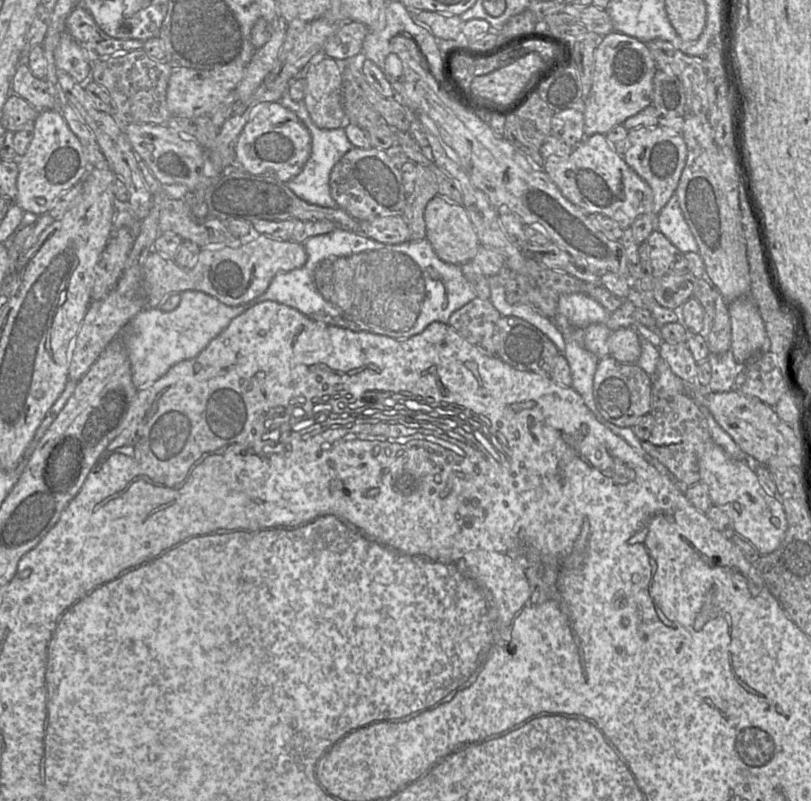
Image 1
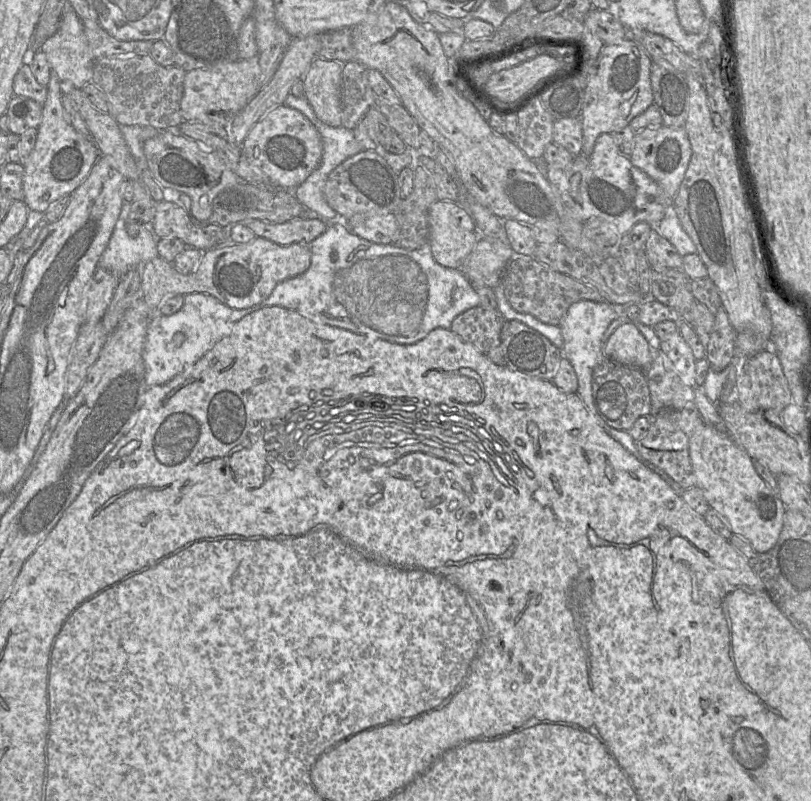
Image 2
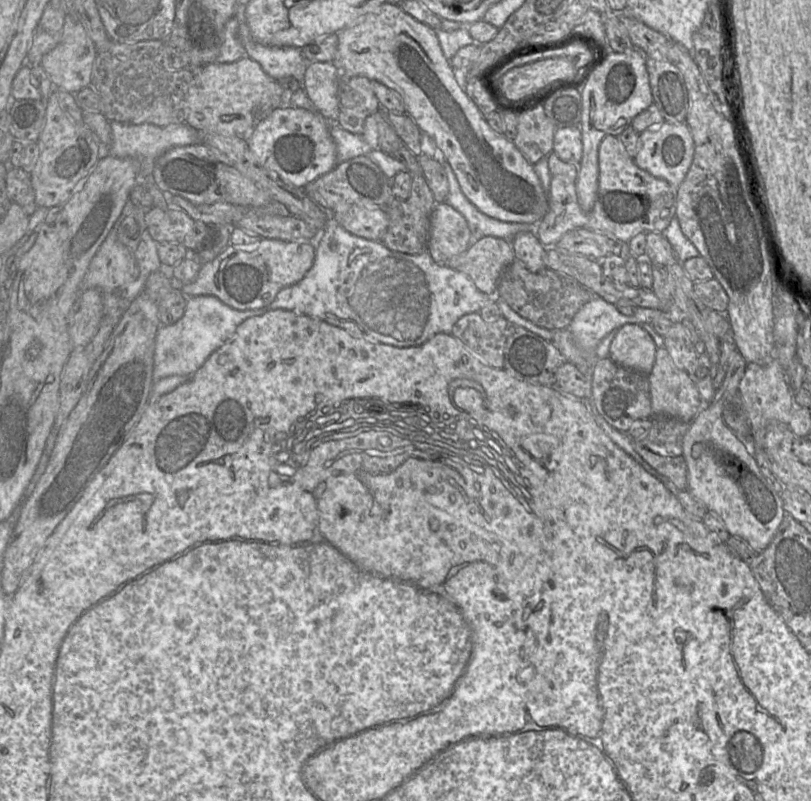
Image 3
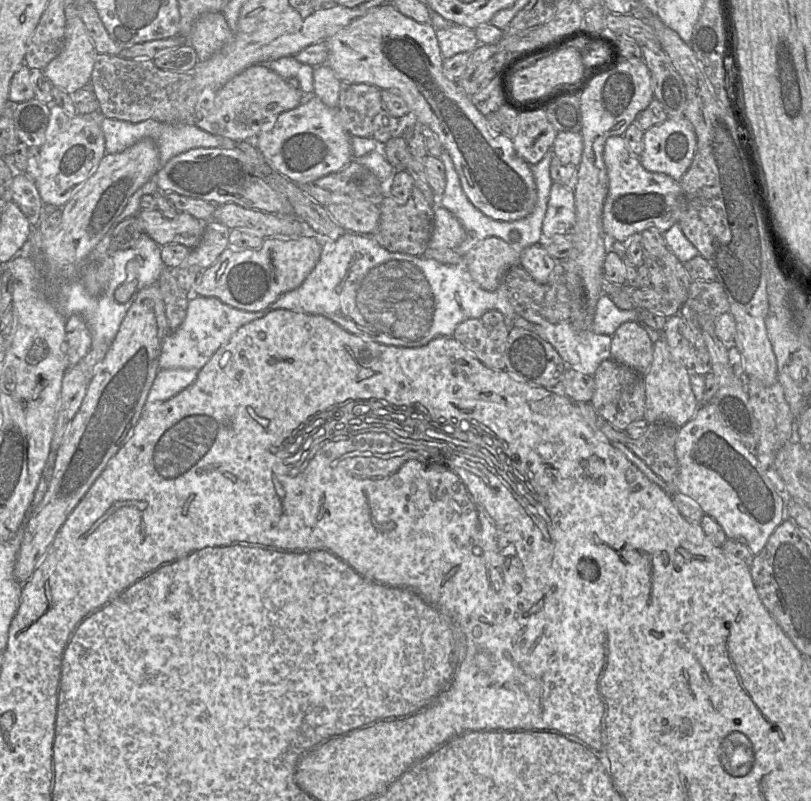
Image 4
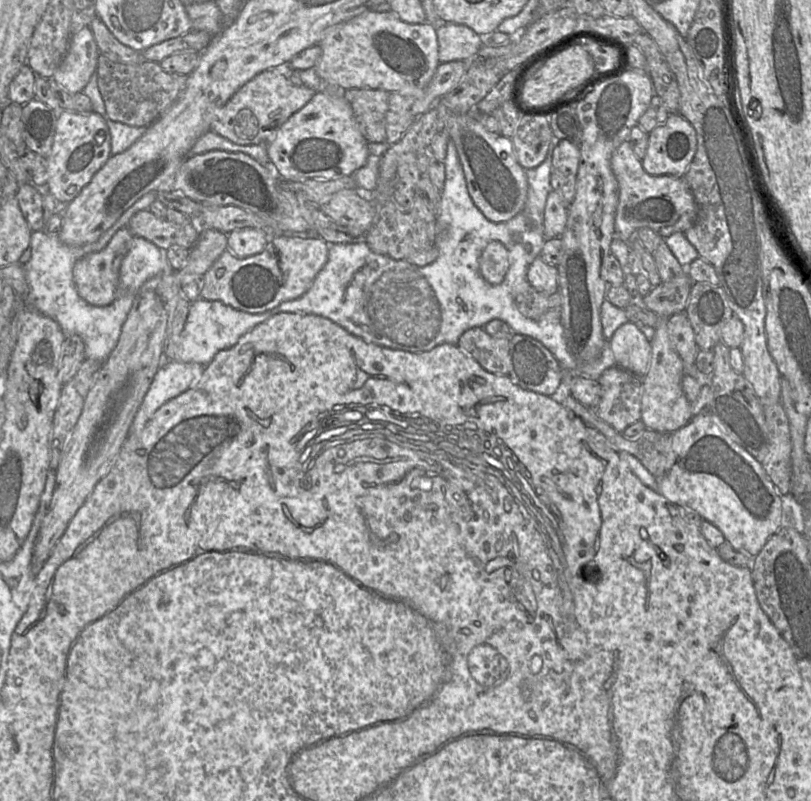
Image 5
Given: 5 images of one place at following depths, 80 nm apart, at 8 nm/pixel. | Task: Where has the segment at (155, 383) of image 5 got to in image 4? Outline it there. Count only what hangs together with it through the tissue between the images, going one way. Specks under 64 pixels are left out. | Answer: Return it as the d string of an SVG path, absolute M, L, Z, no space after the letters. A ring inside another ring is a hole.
M195 368L159 369L146 399L144 411L154 409L190 386L198 372Z

